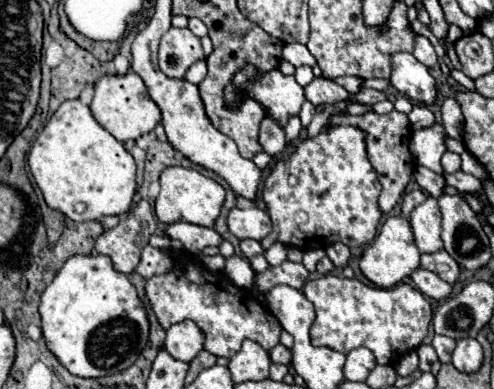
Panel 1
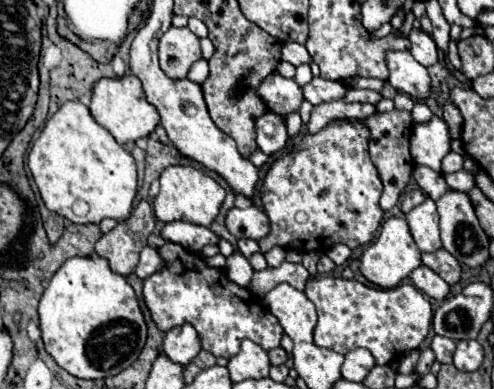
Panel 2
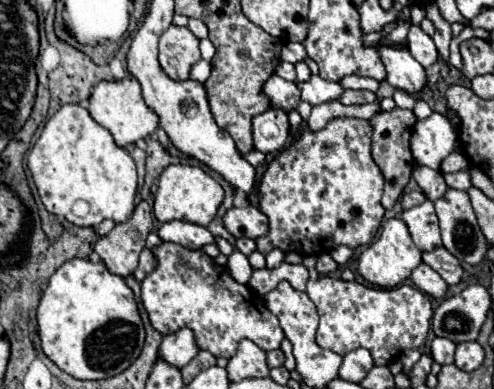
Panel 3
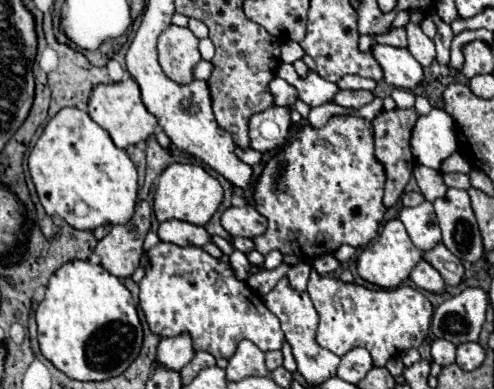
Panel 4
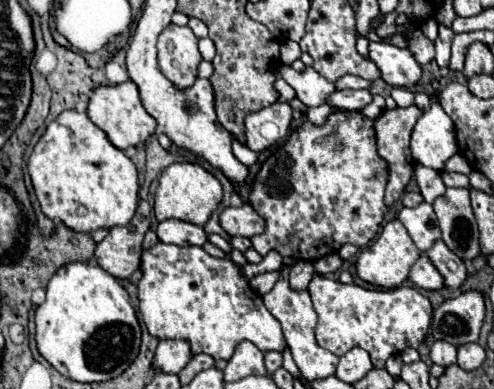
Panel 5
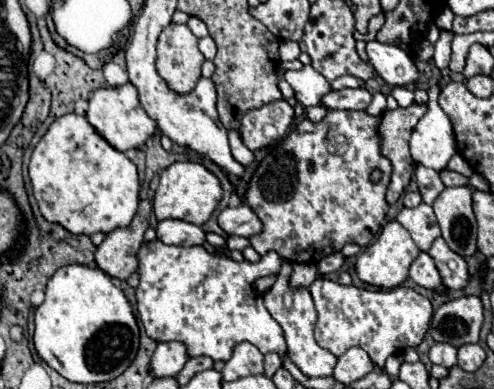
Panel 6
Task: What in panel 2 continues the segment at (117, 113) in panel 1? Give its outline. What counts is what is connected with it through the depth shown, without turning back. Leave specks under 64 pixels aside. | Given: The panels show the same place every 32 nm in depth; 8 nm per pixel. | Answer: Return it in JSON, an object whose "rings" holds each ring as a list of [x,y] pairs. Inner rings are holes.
{"rings":[[[126,74],[122,78],[104,78],[104,80],[98,80],[94,84],[94,90],[92,92],[94,94],[92,94],[92,102],[90,102],[90,114],[122,146],[126,142],[136,142],[138,138],[148,136],[150,132],[154,132],[154,128],[160,122],[158,110],[146,100],[142,82],[134,74]]]}

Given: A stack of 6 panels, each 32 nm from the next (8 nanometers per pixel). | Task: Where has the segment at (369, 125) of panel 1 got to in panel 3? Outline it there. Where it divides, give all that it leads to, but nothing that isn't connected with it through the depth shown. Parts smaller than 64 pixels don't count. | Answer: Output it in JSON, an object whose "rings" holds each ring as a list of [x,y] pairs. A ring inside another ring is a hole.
{"rings":[[[394,108],[392,112],[378,112],[370,118],[370,126],[372,126],[372,158],[378,164],[382,176],[384,176],[384,196],[380,200],[380,204],[390,210],[396,200],[400,198],[404,186],[408,184],[410,176],[412,176],[412,168],[414,168],[414,158],[410,154],[410,134],[412,128],[416,124],[416,116],[412,110],[400,110]]]}

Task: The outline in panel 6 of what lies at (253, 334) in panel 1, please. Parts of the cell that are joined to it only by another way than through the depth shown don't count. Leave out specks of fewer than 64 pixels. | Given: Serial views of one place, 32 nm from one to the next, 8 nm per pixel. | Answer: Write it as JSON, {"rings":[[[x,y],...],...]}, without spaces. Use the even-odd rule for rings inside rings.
{"rings":[[[160,240],[152,244],[144,244],[138,252],[138,274],[140,274],[140,284],[136,290],[138,298],[138,312],[140,320],[146,328],[146,334],[154,338],[156,342],[170,342],[178,340],[188,346],[190,356],[210,356],[212,360],[228,360],[232,356],[232,350],[236,344],[248,340],[252,342],[262,354],[268,352],[278,352],[284,356],[286,352],[286,340],[282,334],[280,324],[270,316],[266,310],[262,296],[252,288],[252,282],[260,276],[268,274],[278,274],[282,266],[282,258],[276,252],[268,252],[262,256],[260,262],[234,262],[228,256],[214,256],[204,250],[204,246],[168,246],[162,244]]]}

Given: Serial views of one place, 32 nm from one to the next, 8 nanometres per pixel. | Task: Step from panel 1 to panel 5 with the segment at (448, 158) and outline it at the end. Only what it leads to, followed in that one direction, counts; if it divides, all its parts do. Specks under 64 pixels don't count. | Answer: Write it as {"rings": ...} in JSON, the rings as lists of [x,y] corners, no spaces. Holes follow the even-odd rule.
{"rings":[[[454,154],[454,156],[444,164],[444,170],[446,170],[446,172],[460,172],[460,174],[470,174],[470,172],[472,172],[468,160],[464,160],[464,156],[460,156],[460,154]]]}

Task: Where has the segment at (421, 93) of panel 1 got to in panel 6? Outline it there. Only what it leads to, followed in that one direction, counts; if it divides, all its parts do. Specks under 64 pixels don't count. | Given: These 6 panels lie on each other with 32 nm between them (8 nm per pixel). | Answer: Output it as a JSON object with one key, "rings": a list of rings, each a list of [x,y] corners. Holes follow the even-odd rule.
{"rings":[[[368,42],[366,52],[376,72],[392,86],[410,86],[420,74],[410,52],[404,52],[394,44]]]}

